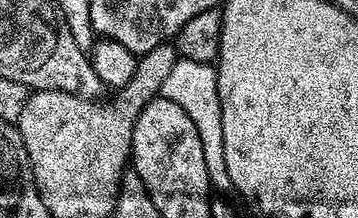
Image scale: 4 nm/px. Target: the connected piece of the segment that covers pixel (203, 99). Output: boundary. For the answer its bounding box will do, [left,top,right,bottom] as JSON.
[159,58,231,191]

